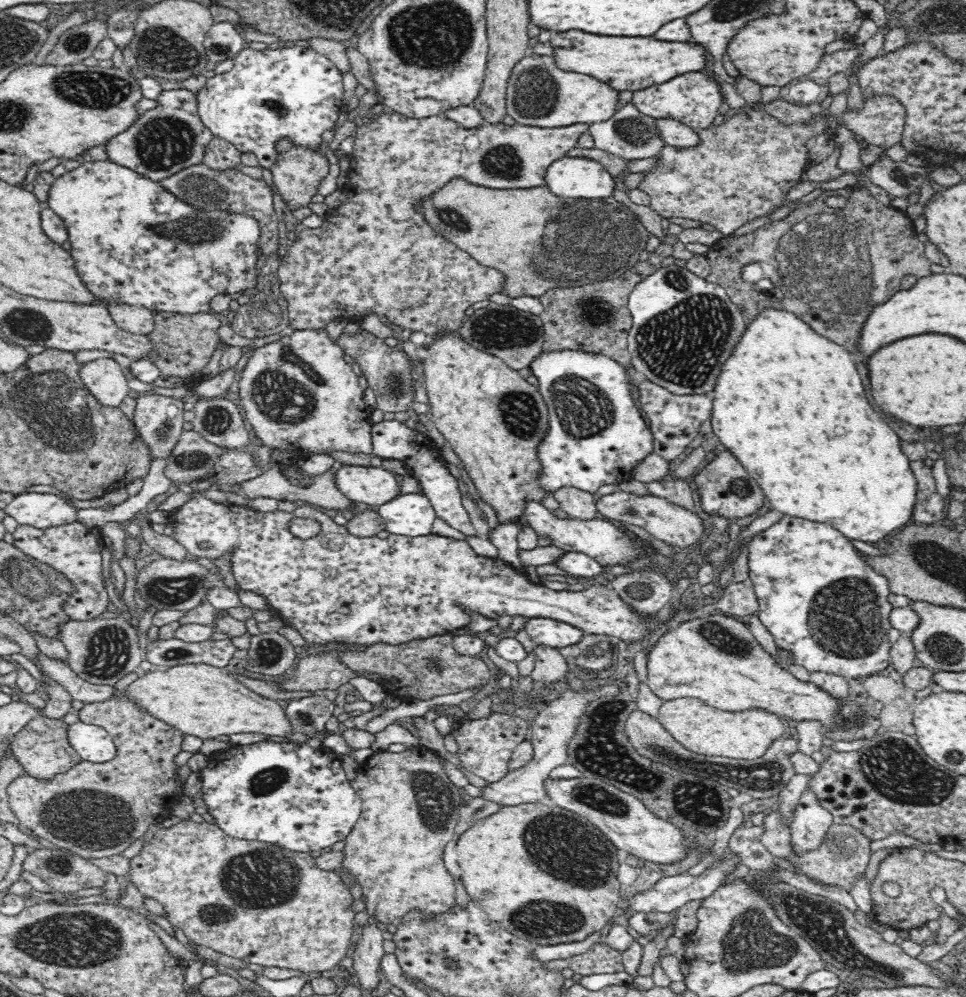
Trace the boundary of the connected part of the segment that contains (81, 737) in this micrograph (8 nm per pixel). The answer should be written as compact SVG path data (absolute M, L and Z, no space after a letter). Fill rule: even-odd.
M76 722L67 729L68 742L82 761L104 763L116 757L116 746L102 726Z

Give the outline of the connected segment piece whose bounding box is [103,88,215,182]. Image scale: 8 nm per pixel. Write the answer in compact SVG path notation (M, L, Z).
M181 88L162 90L154 100L157 102L154 108L138 114L124 132L116 134L103 146L107 160L157 182L202 163L206 147L215 136L200 118L196 93Z

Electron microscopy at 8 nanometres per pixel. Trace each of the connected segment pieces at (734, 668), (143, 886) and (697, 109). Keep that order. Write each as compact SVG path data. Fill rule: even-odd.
M714 612L712 614L707 614L705 616L696 617L695 619L690 619L689 621L685 621L680 623L677 628L669 630L664 636L658 640L658 643L650 650L649 654L647 654L648 662L647 662L647 684L648 687L651 688L652 693L657 696L659 699L664 701L672 701L676 698L694 698L698 701L704 702L706 705L711 706L714 709L722 710L723 712L748 712L748 710L766 710L769 714L774 714L778 717L786 717L786 719L798 722L820 722L825 728L827 728L827 732L832 731L846 731L848 729L852 729L852 722L857 723L857 727L859 728L861 725L864 725L862 716L865 713L857 713L850 717L850 713L847 713L848 708L848 700L840 701L840 699L836 699L836 697L830 695L830 693L826 691L822 691L822 688L816 686L816 684L809 682L804 682L802 680L798 680L788 669L782 667L780 663L774 658L774 656L766 651L758 641L752 632L750 631L748 623L744 623L742 621L738 621L734 619L734 616L726 615L721 612Z
M187 819L176 826L158 829L139 854L131 858L130 874L122 882L128 880L144 896L161 902L170 924L178 926L194 944L208 946L246 964L296 970L304 976L335 974L344 957L351 953L355 941L352 926L358 912L352 909L354 897L338 870L318 868L310 853L231 838L208 822L196 823Z
M701 71L686 72L670 79L668 82L649 86L644 90L633 92L631 102L638 112L652 118L672 118L693 128L706 128L714 121L722 106L720 86Z

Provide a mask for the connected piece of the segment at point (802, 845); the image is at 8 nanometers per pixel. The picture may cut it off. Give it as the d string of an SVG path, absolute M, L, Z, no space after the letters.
M809 788L800 794L792 814L791 843L795 852L818 848L834 824L830 811L822 808L819 798Z

